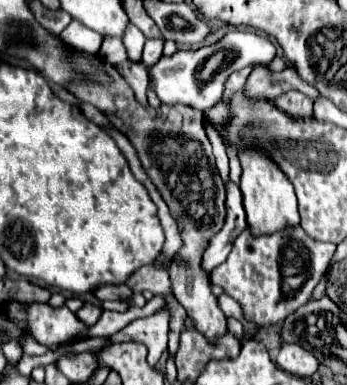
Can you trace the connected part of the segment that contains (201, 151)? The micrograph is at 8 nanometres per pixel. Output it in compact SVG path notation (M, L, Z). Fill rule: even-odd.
M102 57L98 59L100 63L104 63L104 67L108 67L108 75L112 75L112 87L72 87L70 93L80 101L92 103L96 109L100 109L112 121L112 125L120 133L124 133L134 145L144 171L148 173L162 199L170 207L170 213L178 223L178 231L184 243L178 251L180 261L172 259L168 269L172 293L178 303L186 309L188 317L194 319L196 329L210 341L214 341L216 337L226 333L226 315L218 307L218 297L210 291L210 275L200 267L200 263L210 237L214 237L224 225L226 191L214 165L212 147L202 125L202 115L198 109L184 105L160 105L158 109L154 109L138 103L134 91L126 83L126 79L116 71L116 67L104 61ZM118 93L128 95L130 109L116 111L112 97Z

